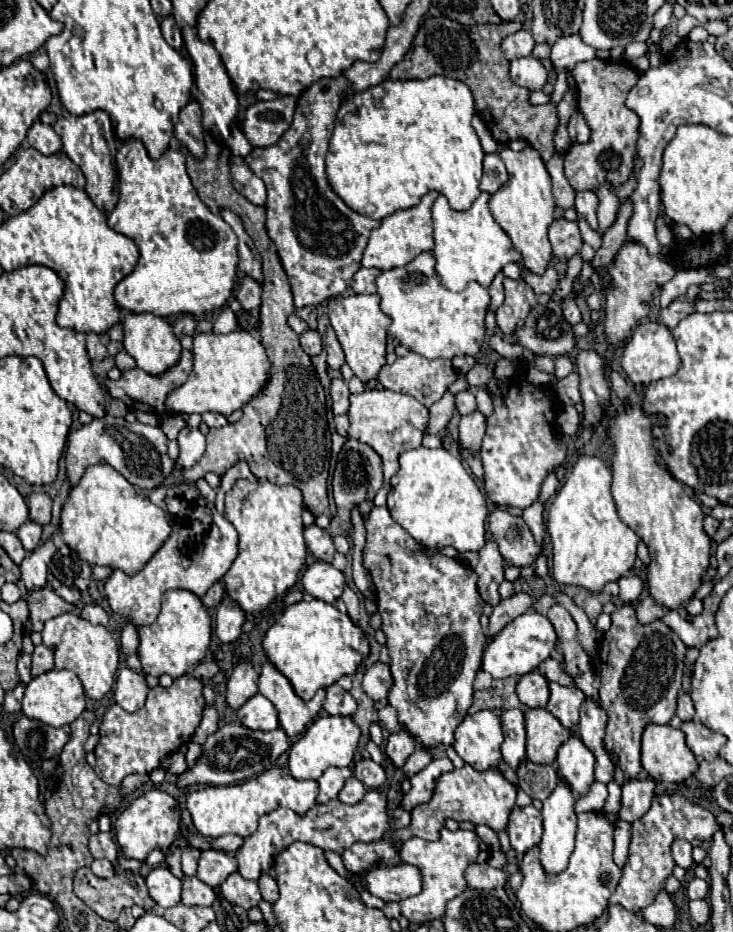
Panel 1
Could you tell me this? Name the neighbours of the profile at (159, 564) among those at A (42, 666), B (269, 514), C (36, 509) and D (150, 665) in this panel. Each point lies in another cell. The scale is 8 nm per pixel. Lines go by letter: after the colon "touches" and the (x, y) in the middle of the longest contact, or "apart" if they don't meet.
A: apart
B: touches (237, 544)
C: apart
D: touches (161, 602)

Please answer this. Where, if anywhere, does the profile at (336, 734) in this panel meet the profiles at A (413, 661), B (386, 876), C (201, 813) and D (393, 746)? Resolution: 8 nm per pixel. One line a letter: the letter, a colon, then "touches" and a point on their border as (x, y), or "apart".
A: apart
B: apart
C: touches (299, 779)
D: apart

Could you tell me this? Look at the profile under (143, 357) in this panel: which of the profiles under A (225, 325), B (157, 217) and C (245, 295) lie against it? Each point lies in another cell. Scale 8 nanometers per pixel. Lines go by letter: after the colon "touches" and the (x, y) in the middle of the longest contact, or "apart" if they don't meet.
A: apart
B: touches (150, 313)
C: apart

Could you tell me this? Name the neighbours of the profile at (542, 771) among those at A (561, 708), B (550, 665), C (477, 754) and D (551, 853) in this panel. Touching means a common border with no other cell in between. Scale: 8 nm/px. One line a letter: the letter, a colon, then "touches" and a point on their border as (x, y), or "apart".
A: apart
B: apart
C: touches (516, 777)
D: touches (552, 790)

